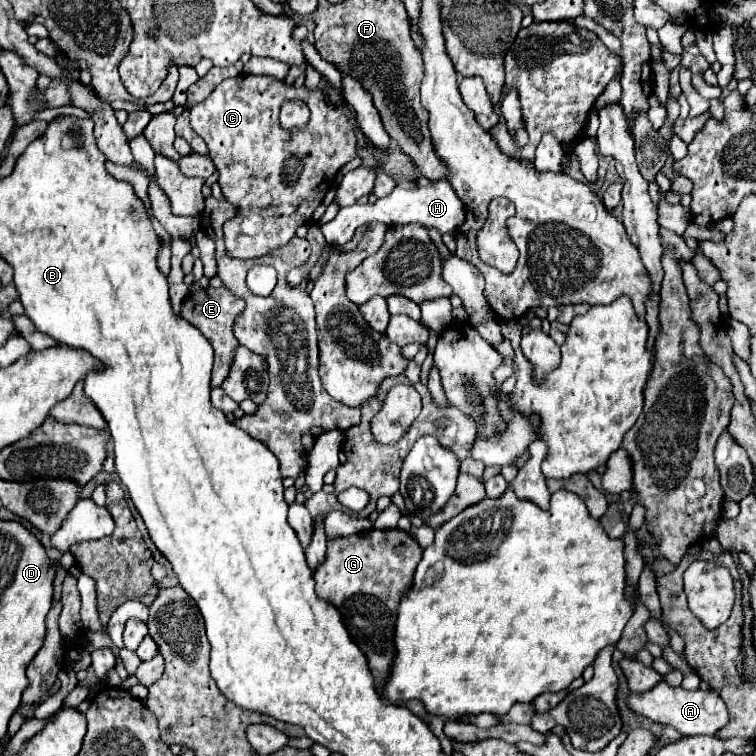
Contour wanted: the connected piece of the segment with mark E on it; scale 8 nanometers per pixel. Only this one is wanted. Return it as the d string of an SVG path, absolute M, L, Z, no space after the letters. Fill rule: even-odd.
M212 287L200 289L198 293L188 295L184 299L180 317L186 319L188 323L192 323L200 333L204 333L204 337L208 339L208 343L214 349L214 367L212 367L212 383L210 383L212 389L220 387L222 381L224 381L224 375L228 375L228 363L232 361L232 351L234 351L236 343L238 343L234 333L232 333L232 323L234 323L236 315L242 309L244 309L244 301L236 299L226 287L220 287L220 289L212 289Z

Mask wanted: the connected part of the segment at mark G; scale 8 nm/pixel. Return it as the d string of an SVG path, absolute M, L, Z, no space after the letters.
M370 529L330 541L326 559L314 573L316 595L330 601L340 611L352 641L368 657L368 665L380 693L384 691L392 673L398 605L404 593L410 589L414 569L422 559L422 547L416 543L416 539L410 533L398 531L400 529L390 529L390 533L382 533L378 529Z

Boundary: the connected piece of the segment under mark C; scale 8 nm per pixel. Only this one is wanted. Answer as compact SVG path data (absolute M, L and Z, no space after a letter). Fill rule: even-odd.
M238 75L238 77L232 77L232 79L224 79L224 81L210 93L210 97L206 97L202 103L198 103L198 105L192 107L192 111L190 111L190 125L192 125L192 129L206 141L208 151L210 151L210 157L212 157L212 161L216 163L216 169L218 169L218 173L220 173L218 183L220 183L220 187L222 187L222 193L226 195L228 203L232 203L232 205L236 207L236 215L234 215L230 221L224 223L224 239L226 239L226 251L228 251L228 255L238 257L238 259L254 259L254 257L266 255L268 251L272 251L272 249L282 247L284 243L288 243L288 241L294 237L294 233L296 233L296 229L298 229L300 225L310 223L312 213L314 213L316 207L322 203L326 191L330 189L336 171L338 171L342 165L346 165L348 161L352 161L352 159L356 157L356 137L352 135L352 119L354 119L354 111L352 111L350 107L344 107L344 111L340 111L338 107L330 107L330 103L328 103L328 99L324 97L324 91L322 91L322 89L316 89L316 91L308 91L306 87L302 87L302 89L290 87L290 89L288 89L288 87L284 85L284 81L278 81L278 79L266 77L266 75ZM294 99L304 101L304 103L310 107L312 117L310 117L310 123L308 123L304 129L288 133L288 131L284 131L284 129L280 127L280 123L278 123L278 113L280 113L280 105L282 105L284 101L294 101Z

